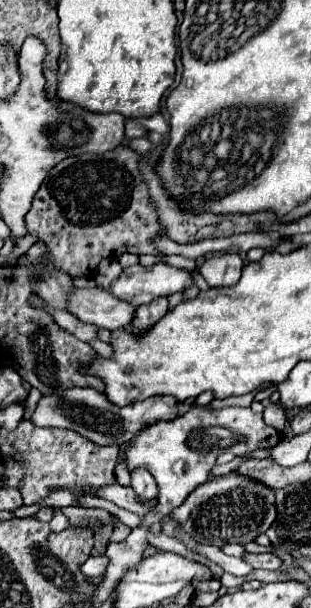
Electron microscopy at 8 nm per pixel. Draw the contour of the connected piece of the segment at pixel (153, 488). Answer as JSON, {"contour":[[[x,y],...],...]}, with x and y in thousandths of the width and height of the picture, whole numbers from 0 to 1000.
{"contour":[[[437,771],[424,778],[424,804],[437,808],[444,821],[463,827],[482,827],[508,817],[508,798],[495,785],[476,778],[476,771]]]}

